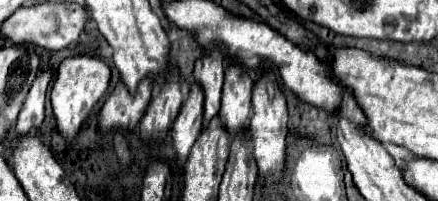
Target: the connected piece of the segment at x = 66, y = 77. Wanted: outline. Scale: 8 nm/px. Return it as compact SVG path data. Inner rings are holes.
M75 55L75 57L65 59L59 65L59 71L53 83L53 91L51 91L51 105L53 105L53 113L57 119L57 129L61 131L63 137L73 139L77 135L81 123L91 113L93 105L107 91L109 79L111 79L109 65L103 59L93 57L93 55Z

